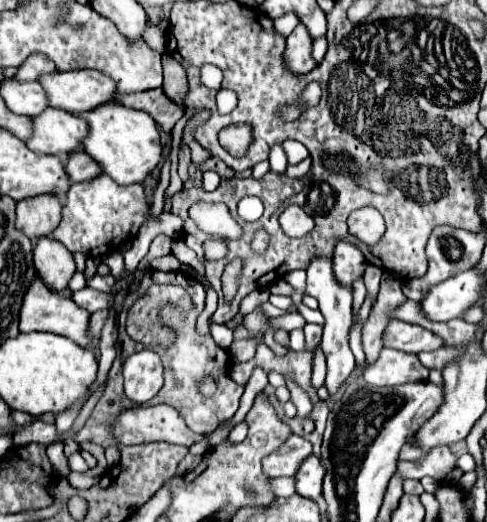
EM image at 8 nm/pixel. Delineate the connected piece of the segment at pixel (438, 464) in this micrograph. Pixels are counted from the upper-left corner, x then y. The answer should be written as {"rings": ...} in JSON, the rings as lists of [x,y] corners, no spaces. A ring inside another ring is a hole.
{"rings":[[[436,446],[416,462],[398,462],[398,472],[404,478],[420,480],[424,476],[432,476],[436,480],[444,480],[446,474],[454,470],[454,466],[456,466],[456,456],[450,452],[450,448]]]}

